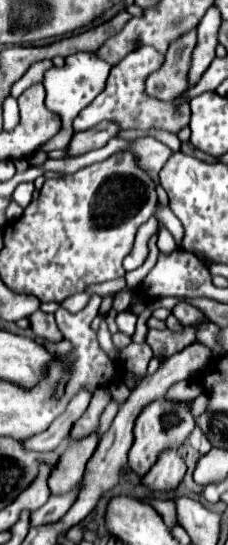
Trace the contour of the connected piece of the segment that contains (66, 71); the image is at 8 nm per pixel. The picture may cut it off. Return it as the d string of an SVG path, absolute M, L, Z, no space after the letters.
M76 52L66 58L66 64L62 68L52 66L50 70L44 72L42 84L46 88L46 108L62 116L62 128L51 140L44 144L40 149L49 153L53 150L64 149L68 146L74 131L72 120L78 116L82 108L86 108L102 90L110 72L110 64L106 60L100 60L96 52Z

